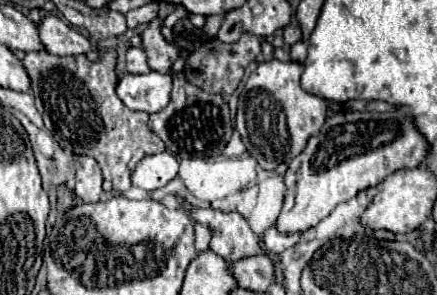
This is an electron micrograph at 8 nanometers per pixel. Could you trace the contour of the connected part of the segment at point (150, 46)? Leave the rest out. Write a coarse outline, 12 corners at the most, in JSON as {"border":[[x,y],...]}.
{"border":[[159,17],[142,34],[150,70],[170,74],[170,52]]}

